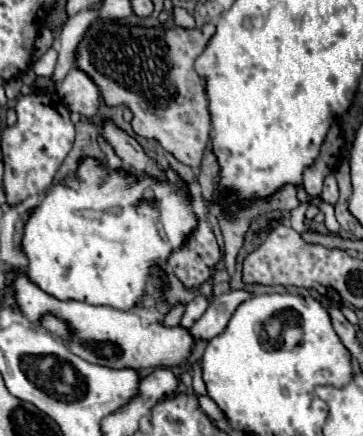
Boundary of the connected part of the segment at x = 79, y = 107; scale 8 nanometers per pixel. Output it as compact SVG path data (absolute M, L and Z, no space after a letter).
M72 67L58 87L60 99L70 111L78 111L82 117L94 117L98 113L98 87L78 67Z

